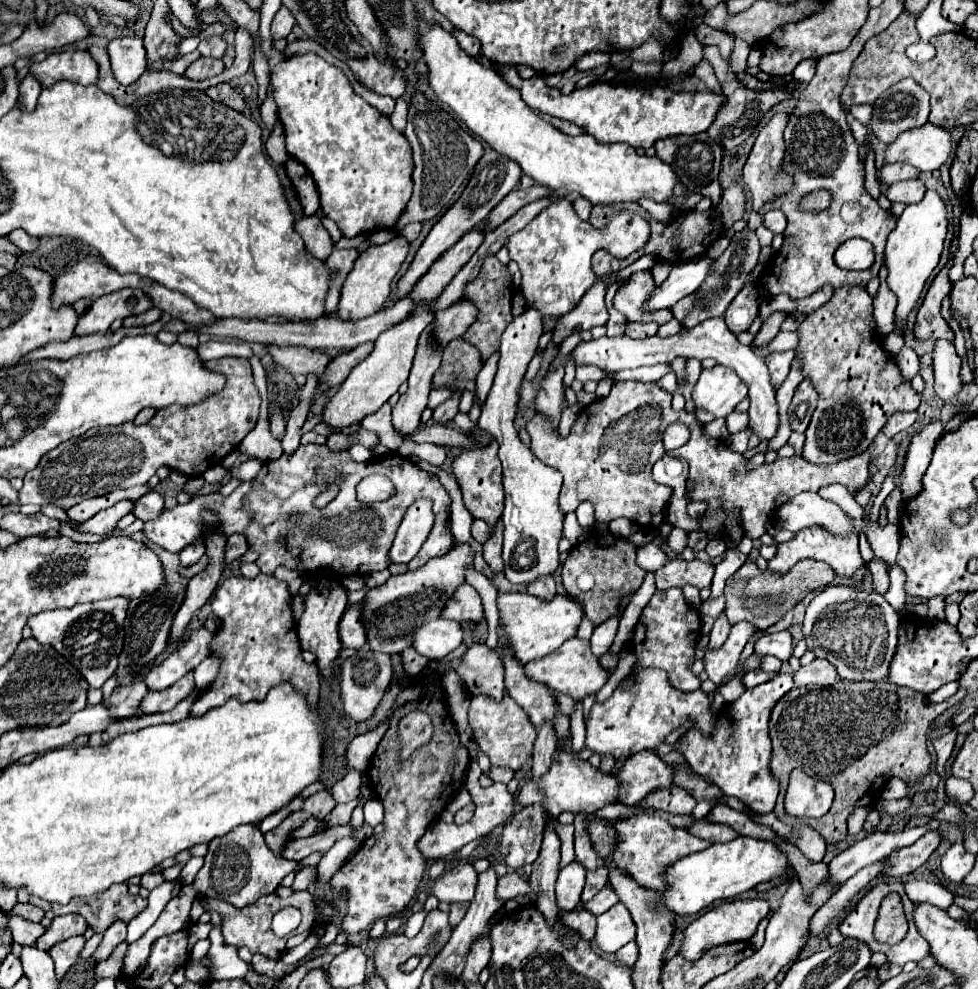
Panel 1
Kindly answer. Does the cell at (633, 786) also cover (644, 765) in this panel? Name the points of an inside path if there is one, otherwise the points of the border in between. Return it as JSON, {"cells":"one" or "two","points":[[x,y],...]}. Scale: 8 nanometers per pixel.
{"cells":"one","points":[[642,776]]}

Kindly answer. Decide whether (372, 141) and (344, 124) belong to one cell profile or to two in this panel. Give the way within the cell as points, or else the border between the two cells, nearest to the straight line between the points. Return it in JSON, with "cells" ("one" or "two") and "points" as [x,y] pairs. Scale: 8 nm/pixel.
{"cells":"one","points":[[357,130]]}

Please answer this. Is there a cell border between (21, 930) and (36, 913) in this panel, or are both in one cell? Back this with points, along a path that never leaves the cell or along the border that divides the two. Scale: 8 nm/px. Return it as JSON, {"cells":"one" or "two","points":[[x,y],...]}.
{"cells":"two","points":[[12,913],[23,915],[26,919],[28,919],[28,921],[33,921],[34,923],[40,922]]}

